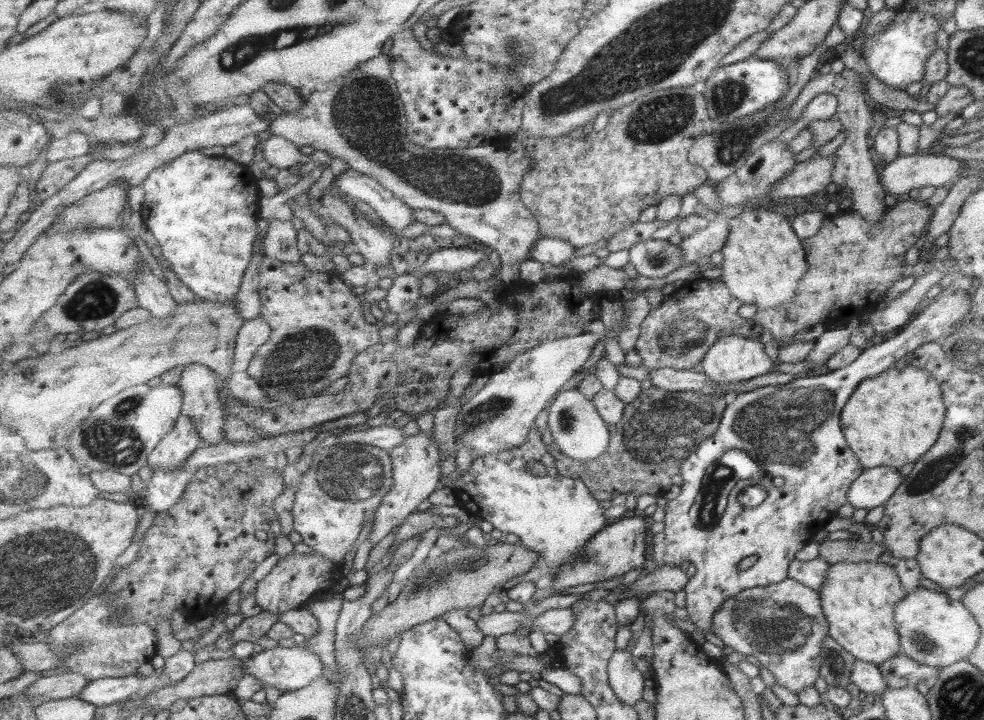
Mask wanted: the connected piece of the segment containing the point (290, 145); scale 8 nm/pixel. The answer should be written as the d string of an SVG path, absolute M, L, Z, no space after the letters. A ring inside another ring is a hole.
M276 135L264 142L263 153L266 161L279 169L288 169L309 161L291 140Z

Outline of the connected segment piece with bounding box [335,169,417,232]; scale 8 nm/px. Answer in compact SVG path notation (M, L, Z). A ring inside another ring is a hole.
M348 169L335 177L341 192L367 203L389 228L399 232L415 221L415 209L405 205L389 188L367 174Z

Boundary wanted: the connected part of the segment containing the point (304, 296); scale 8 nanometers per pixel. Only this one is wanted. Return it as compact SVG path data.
M266 256L261 265L260 269L260 286L259 292L261 295L262 307L260 310L260 317L267 320L269 326L273 329L271 333L271 338L269 342L266 342L265 345L261 346L255 356L251 359L251 364L248 368L248 373L255 379L259 381L261 388L267 392L268 398L274 402L278 400L283 403L294 403L299 399L307 399L315 396L316 394L322 394L324 391L329 390L335 380L343 378L343 376L348 376L350 370L355 363L358 354L361 354L363 351L375 346L379 343L379 326L370 324L365 320L363 316L362 309L362 299L351 292L351 286L345 283L344 280L335 272L323 273L323 272L313 272L309 270L305 264L299 262L283 262L282 260L277 260L276 258L271 258Z

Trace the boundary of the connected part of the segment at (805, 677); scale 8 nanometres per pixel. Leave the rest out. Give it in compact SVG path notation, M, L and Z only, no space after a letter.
M784 578L775 584L767 586L754 586L742 590L726 598L711 618L713 634L723 645L736 653L755 658L761 668L767 669L775 679L777 685L786 688L793 694L798 694L803 688L813 687L819 677L819 650L821 642L827 635L828 623L825 622L818 594L803 583L792 578Z

